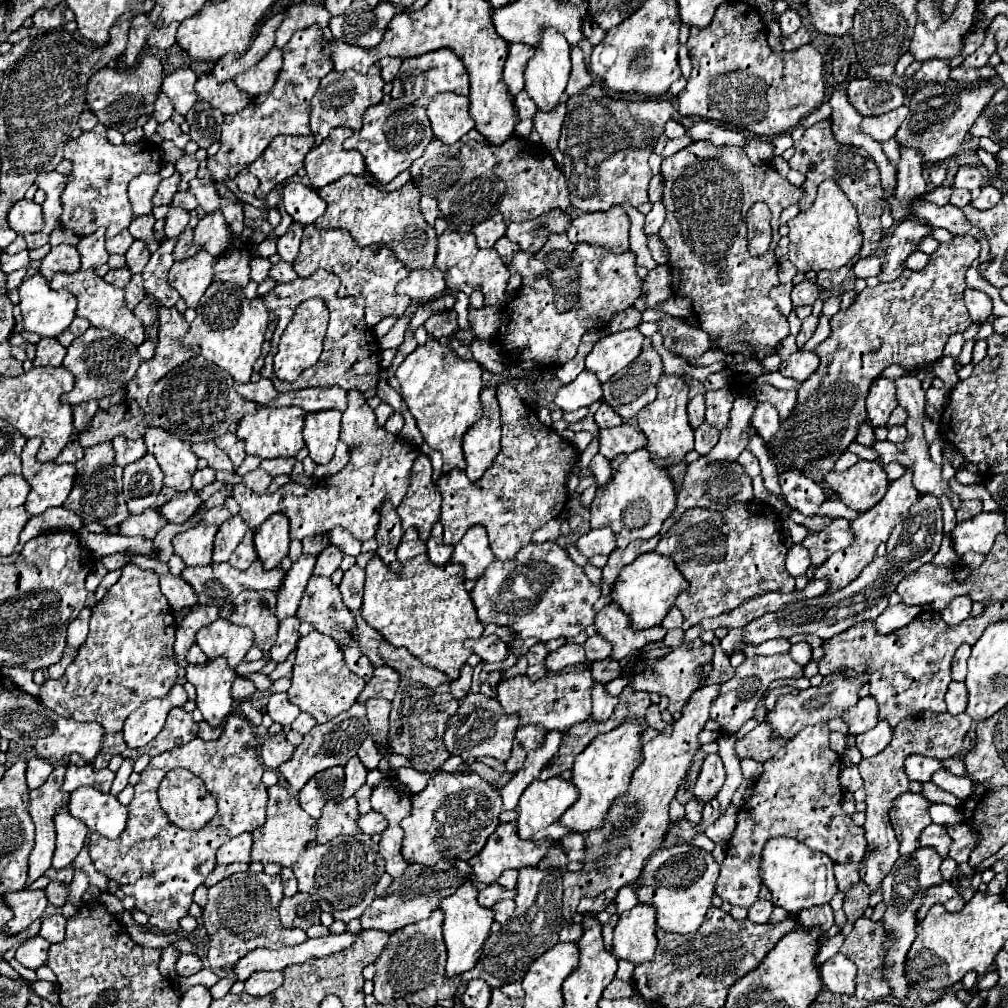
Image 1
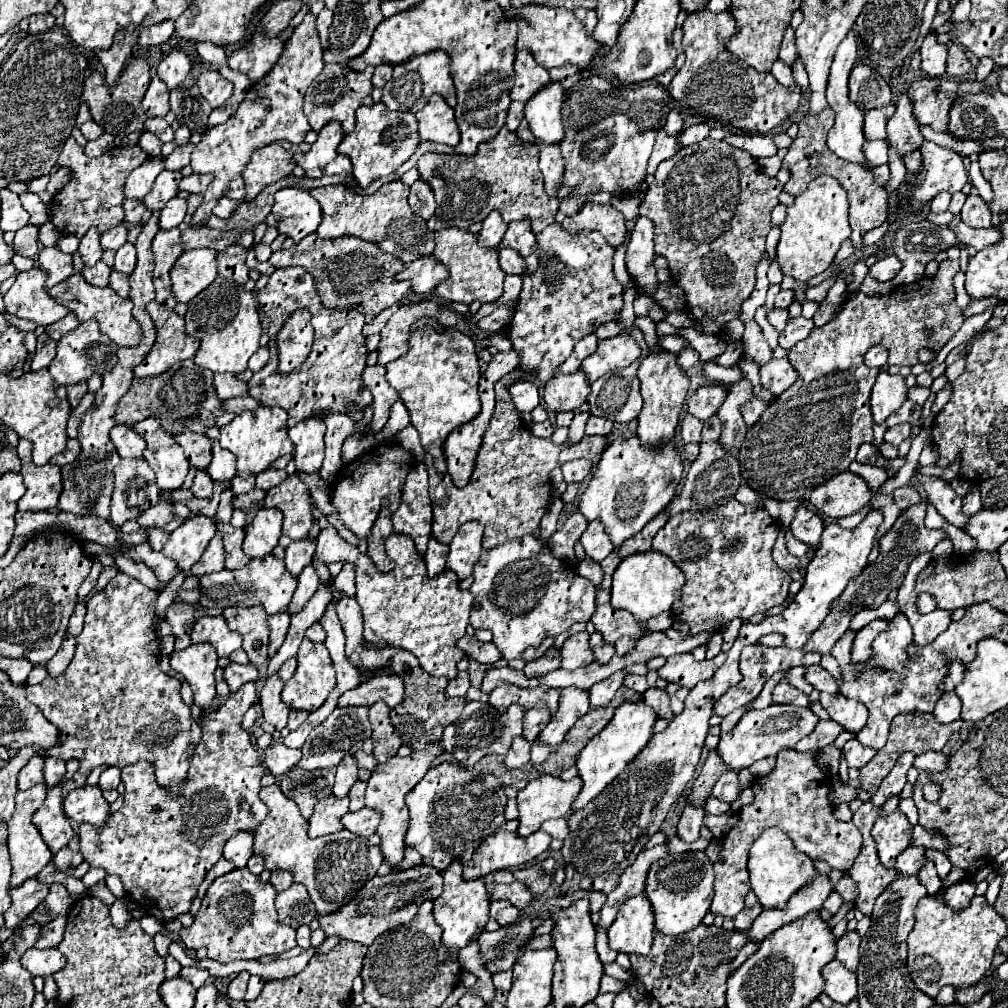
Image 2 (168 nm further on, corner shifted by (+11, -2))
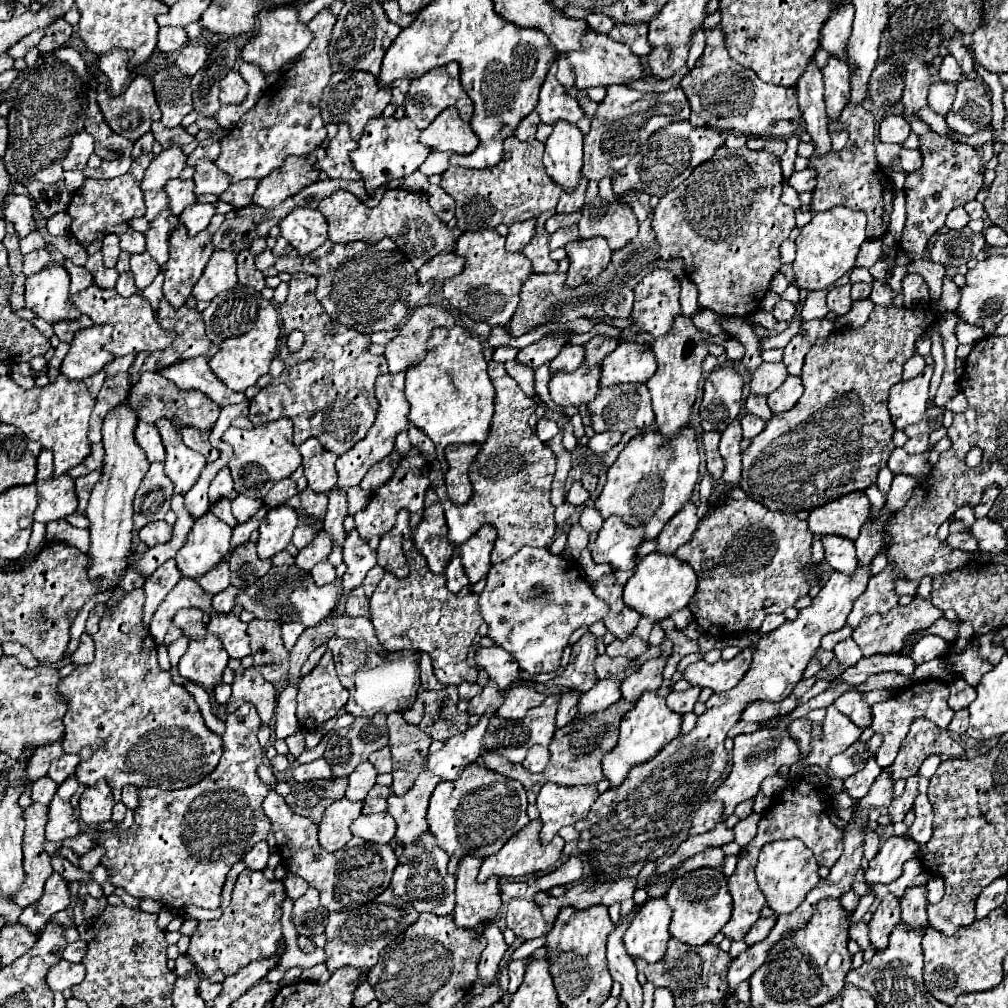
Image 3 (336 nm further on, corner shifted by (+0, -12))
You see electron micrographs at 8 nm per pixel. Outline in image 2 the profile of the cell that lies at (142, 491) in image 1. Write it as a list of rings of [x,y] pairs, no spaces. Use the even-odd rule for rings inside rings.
[[[145,458],[121,460],[115,468],[115,490],[111,500],[111,524],[121,526],[127,520],[135,520],[147,508],[159,502],[159,488],[155,484],[155,472]]]

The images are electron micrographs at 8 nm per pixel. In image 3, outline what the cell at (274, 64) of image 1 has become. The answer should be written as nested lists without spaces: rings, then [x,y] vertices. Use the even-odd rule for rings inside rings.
[[[290,6],[268,8],[260,12],[260,32],[242,48],[242,60],[248,64],[256,64],[262,74],[278,72],[288,60],[300,56],[300,52],[312,42],[312,32],[306,24],[298,22],[298,12]]]

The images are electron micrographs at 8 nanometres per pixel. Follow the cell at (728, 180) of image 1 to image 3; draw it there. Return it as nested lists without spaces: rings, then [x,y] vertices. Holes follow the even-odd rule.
[[[746,146],[744,148],[736,148],[736,150],[730,150],[730,148],[718,148],[712,158],[708,158],[706,162],[702,162],[700,166],[696,166],[690,176],[678,186],[674,188],[672,192],[668,192],[664,198],[660,198],[658,206],[654,208],[652,212],[652,232],[656,236],[656,242],[658,242],[658,248],[660,248],[660,258],[662,260],[668,260],[668,258],[682,258],[684,260],[684,268],[686,268],[686,274],[688,278],[698,286],[698,306],[702,308],[710,308],[714,310],[716,314],[726,314],[726,316],[740,316],[740,318],[748,318],[754,310],[758,310],[758,306],[762,304],[762,298],[764,294],[768,292],[770,288],[770,280],[774,278],[774,274],[780,270],[780,244],[790,236],[792,228],[796,226],[794,222],[794,210],[786,204],[780,202],[780,192],[782,192],[782,170],[780,170],[780,164],[778,164],[778,158],[766,150],[748,150]],[[766,178],[774,178],[774,186],[766,186]]]

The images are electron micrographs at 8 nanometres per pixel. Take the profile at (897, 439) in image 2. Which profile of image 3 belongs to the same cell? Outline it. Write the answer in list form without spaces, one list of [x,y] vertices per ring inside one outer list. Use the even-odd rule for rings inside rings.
[[[928,436],[910,438],[910,440],[904,444],[904,450],[906,450],[908,454],[922,454],[926,448],[928,448]]]

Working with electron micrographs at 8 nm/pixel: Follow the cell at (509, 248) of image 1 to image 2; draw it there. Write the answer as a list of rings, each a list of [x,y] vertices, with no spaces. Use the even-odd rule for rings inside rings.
[[[499,248],[499,264],[505,274],[523,274],[527,270],[525,260],[509,248]]]

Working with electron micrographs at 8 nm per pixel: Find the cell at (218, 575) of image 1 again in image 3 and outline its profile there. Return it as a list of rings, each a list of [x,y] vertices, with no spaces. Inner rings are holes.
[[[272,566],[270,572],[258,580],[258,584],[240,590],[240,594],[236,596],[236,604],[262,620],[302,622],[306,628],[310,628],[332,614],[338,596],[340,596],[340,578],[336,578],[334,584],[316,586],[310,574],[302,572],[296,566]]]

